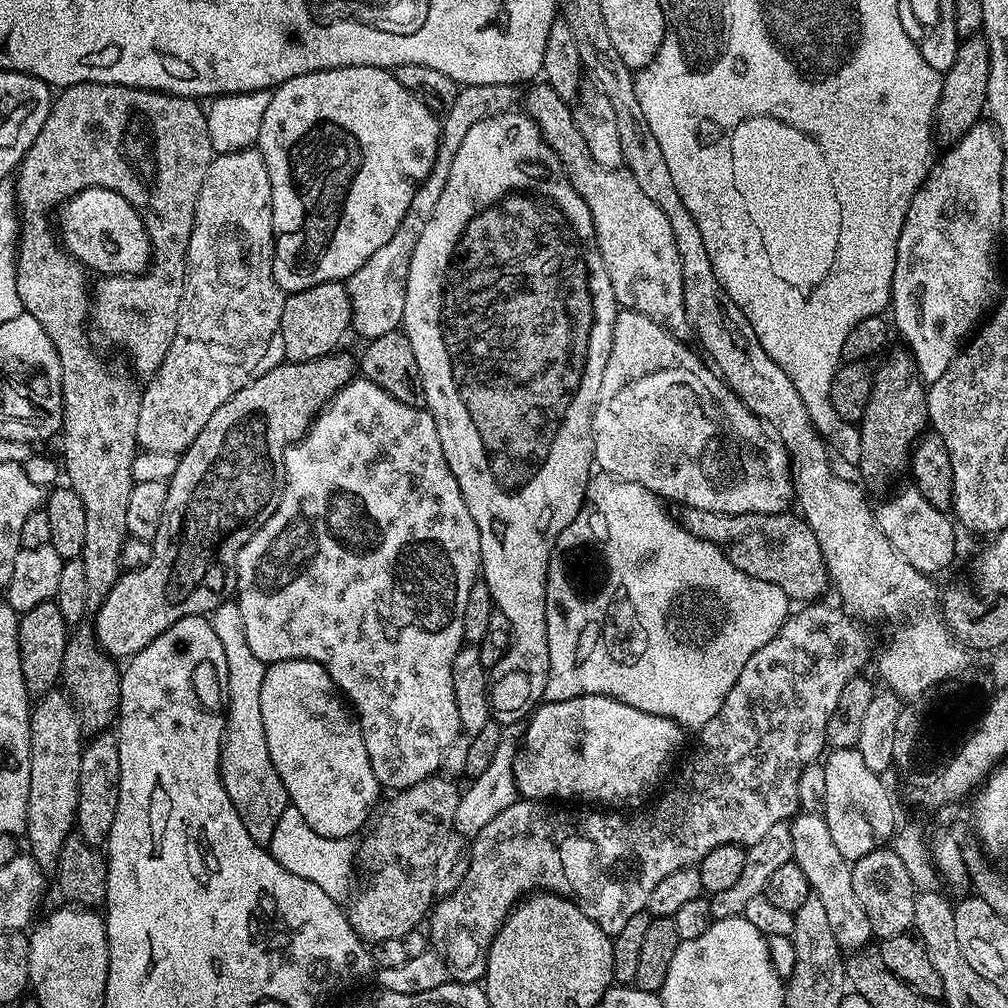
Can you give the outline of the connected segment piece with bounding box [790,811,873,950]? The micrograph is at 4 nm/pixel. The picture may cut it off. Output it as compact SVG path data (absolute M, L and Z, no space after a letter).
M801 811L791 821L790 827L792 859L798 866L802 866L802 874L806 874L806 882L810 882L813 895L822 900L838 947L842 950L865 947L873 939L872 923L870 918L866 918L866 910L862 910L862 902L858 902L858 894L854 894L852 864L842 858L838 846L831 840L830 826L826 826L820 812Z

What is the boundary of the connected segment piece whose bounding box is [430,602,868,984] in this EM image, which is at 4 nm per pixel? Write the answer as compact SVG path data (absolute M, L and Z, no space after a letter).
M808 602L797 607L800 609L797 612L795 609L789 615L782 630L778 630L778 634L774 638L770 638L770 642L766 642L766 646L762 646L762 650L758 650L754 654L754 658L750 658L750 662L746 662L746 666L742 666L742 674L738 674L738 682L734 682L730 694L726 694L726 702L722 702L722 710L718 710L718 714L714 714L714 718L710 718L710 722L706 722L706 726L698 729L697 736L700 737L696 740L696 749L689 754L688 761L681 766L680 777L677 778L676 785L649 812L636 812L633 816L624 817L620 817L616 813L619 811L616 810L555 812L552 809L555 807L549 806L547 803L518 798L513 804L506 806L506 810L502 810L502 814L498 814L498 818L492 819L487 826L482 826L482 830L470 844L472 857L470 858L470 870L466 870L466 878L462 878L460 885L449 896L437 899L430 913L430 924L432 920L431 943L434 945L435 951L443 956L444 963L448 965L449 977L455 983L475 984L483 981L488 951L493 940L496 939L496 932L500 925L504 923L508 913L520 903L523 897L537 890L555 892L558 896L573 900L582 910L582 914L586 914L586 918L593 920L604 933L613 937L618 934L618 930L622 930L622 926L626 926L626 922L630 922L630 918L634 918L634 914L647 909L650 893L654 890L654 886L658 886L658 882L662 882L662 878L666 878L666 874L674 874L674 870L679 868L691 868L699 865L703 856L710 854L710 850L714 850L717 846L726 846L727 844L747 846L758 842L758 838L763 838L774 825L791 821L797 815L800 808L798 778L802 778L802 770L806 765L817 763L821 759L828 744L827 723L830 721L830 716L835 713L838 700L842 695L842 688L846 686L848 680L865 671L864 663L868 660L868 636L859 628L861 625L843 607L835 608L832 604L820 603L824 602Z

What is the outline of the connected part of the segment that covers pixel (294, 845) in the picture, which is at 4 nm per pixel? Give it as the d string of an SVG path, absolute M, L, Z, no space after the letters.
M288 807L282 810L282 818L278 818L278 826L274 826L272 840L266 845L269 852L290 874L298 874L298 878L306 878L306 882L314 882L330 898L344 902L349 899L354 888L354 844L351 839L335 840L314 834L310 826L298 814L298 810Z

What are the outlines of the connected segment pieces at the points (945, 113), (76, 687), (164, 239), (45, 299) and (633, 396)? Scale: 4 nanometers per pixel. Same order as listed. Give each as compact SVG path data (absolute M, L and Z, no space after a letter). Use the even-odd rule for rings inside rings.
M982 34L963 37L954 58L954 66L943 73L940 81L940 97L934 121L934 136L939 143L941 140L944 146L951 146L962 139L975 124L981 123L988 103L989 78L990 50L986 38Z
M80 626L71 633L66 654L64 655L64 670L62 673L62 688L68 693L76 706L77 717L89 733L99 734L109 727L108 723L115 721L120 706L120 674L117 661L105 658L94 639L91 627ZM100 659L104 661L100 664ZM117 664L117 668L116 668Z
M75 84L63 89L53 99L52 109L42 126L42 130L30 146L30 150L20 161L18 171L15 173L14 191L16 196L32 196L28 188L32 184L60 184L60 188L76 188L81 192L84 188L105 188L114 190L138 210L142 222L148 231L148 237L152 243L152 262L145 272L139 276L105 276L97 279L96 297L92 300L92 324L96 327L96 336L104 344L110 344L114 348L121 348L132 359L132 368L143 378L155 376L156 371L162 366L166 354L172 345L172 339L178 326L178 314L182 306L182 294L184 293L184 279L188 277L188 247L190 246L190 234L196 217L196 203L198 202L198 190L202 190L202 182L206 178L206 170L212 165L214 153L208 137L208 117L205 109L200 108L201 101L191 96L173 96L171 92L151 92L149 88L131 88L121 84Z
M56 250L60 258L50 258L50 266L34 264L34 272L22 272L16 268L16 289L21 309L27 315L38 318L50 338L54 342L54 350L58 350L58 358L62 366L62 406L64 407L64 460L62 472L67 483L82 498L82 506L86 506L86 546L82 546L82 554L78 561L85 568L88 579L88 603L99 605L104 595L114 586L114 582L122 575L120 551L124 541L128 539L126 526L126 510L130 503L130 490L133 486L132 463L138 451L136 431L138 430L138 410L140 409L141 389L128 376L107 368L92 353L88 345L88 332L84 327L88 324L88 276L83 264L76 261L75 256L66 258L62 250Z
M629 308L617 311L610 358L606 362L606 374L602 374L602 390L598 390L598 402L594 406L592 415L592 455L595 467L601 473L617 476L620 480L638 482L638 486L646 486L646 490L650 490L655 496L661 497L665 501L677 500L680 506L696 508L700 512L774 514L785 511L794 500L792 465L788 459L788 451L784 449L784 445L780 443L779 439L770 435L764 421L755 416L732 393L732 389L724 383L723 379L703 359L700 361L684 343L683 339L667 332L658 322L646 318L646 314L638 314Z

